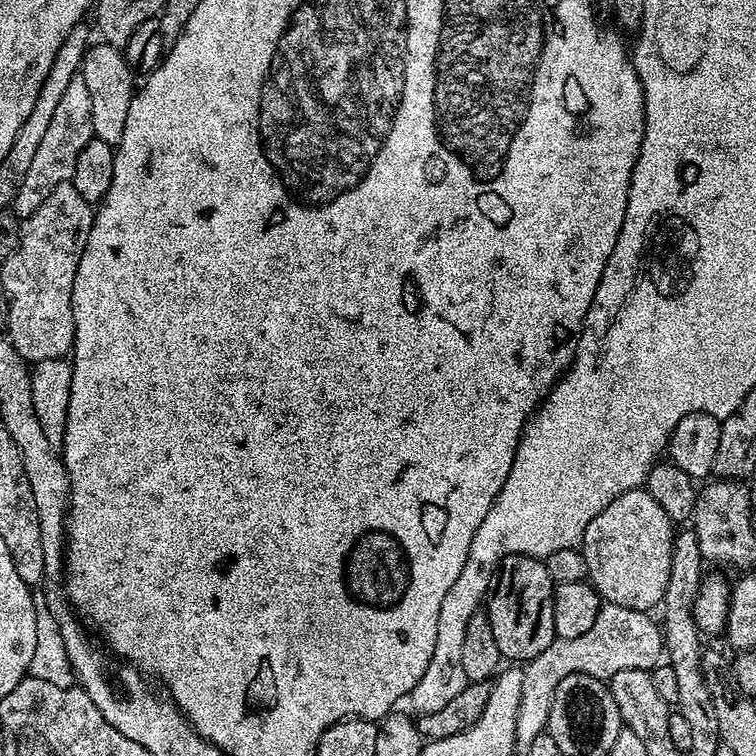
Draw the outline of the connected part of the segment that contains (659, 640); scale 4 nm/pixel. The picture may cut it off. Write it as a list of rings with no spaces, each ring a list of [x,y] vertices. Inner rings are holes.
[[[605,603],[601,607],[594,626],[579,638],[553,640],[542,654],[523,665],[525,678],[522,685],[521,706],[518,709],[516,747],[527,750],[539,732],[545,731],[554,702],[554,690],[562,678],[570,674],[587,674],[605,682],[612,679],[618,670],[652,670],[662,656],[664,637],[661,627],[651,620],[648,612],[623,608]]]

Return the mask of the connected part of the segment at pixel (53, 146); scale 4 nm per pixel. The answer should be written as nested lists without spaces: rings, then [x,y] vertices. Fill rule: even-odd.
[[[81,87],[77,90],[69,90],[58,102],[58,110],[54,110],[54,119],[50,122],[46,134],[42,138],[42,146],[38,146],[33,160],[30,161],[30,170],[26,174],[26,178],[22,181],[22,186],[18,186],[18,194],[14,198],[12,208],[17,216],[26,218],[30,214],[34,214],[34,210],[38,210],[38,206],[42,206],[42,202],[46,202],[46,198],[50,198],[50,194],[54,194],[54,186],[69,183],[74,174],[74,166],[78,162],[78,154],[82,154],[82,150],[88,143],[94,139],[91,122],[91,104],[89,91]]]

